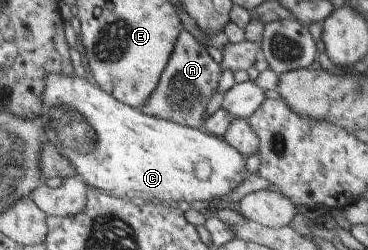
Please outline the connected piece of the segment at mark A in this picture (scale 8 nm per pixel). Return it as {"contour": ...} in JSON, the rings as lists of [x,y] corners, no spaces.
{"contour":[[[183,31],[179,43],[176,46],[175,54],[168,63],[167,70],[160,78],[156,91],[144,107],[140,109],[151,116],[167,119],[185,126],[202,129],[206,125],[210,115],[206,113],[208,101],[214,93],[218,93],[218,82],[222,77],[223,67],[208,55],[207,46],[200,43],[190,31]]]}

